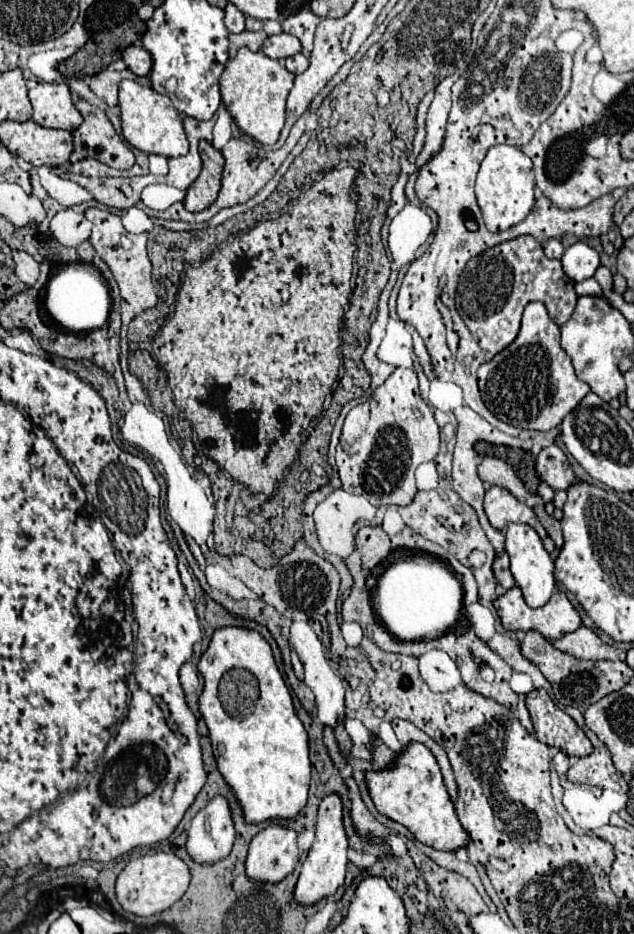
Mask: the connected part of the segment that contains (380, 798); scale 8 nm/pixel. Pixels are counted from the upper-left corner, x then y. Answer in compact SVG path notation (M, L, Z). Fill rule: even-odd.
M412 743L398 755L394 769L366 773L366 783L376 809L402 823L420 843L440 851L456 851L470 843L468 831L460 825L454 803L444 785L440 765L432 751L422 743Z

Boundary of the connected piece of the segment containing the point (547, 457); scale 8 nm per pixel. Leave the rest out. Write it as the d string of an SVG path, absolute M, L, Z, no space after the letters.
M548 445L546 449L540 451L536 461L536 471L540 479L546 481L554 491L566 489L576 479L564 451L558 445Z

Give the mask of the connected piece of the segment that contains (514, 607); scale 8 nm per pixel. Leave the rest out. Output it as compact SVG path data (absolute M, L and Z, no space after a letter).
M512 587L506 595L502 595L502 597L498 597L494 601L494 607L498 609L498 615L500 615L500 621L502 621L504 629L508 629L508 631L530 631L530 629L536 629L536 631L540 631L550 641L560 639L564 633L576 631L582 625L578 609L570 603L570 599L566 597L566 593L562 593L562 591L556 591L552 595L552 599L544 607L532 609L532 607L526 605L522 589L520 587Z

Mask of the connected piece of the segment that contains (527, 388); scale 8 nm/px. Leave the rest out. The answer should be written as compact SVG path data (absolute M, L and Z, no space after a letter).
M528 303L518 337L492 361L480 365L478 385L486 407L504 423L520 429L548 431L590 393L590 385L576 377L566 351L560 347L560 327L544 303Z

